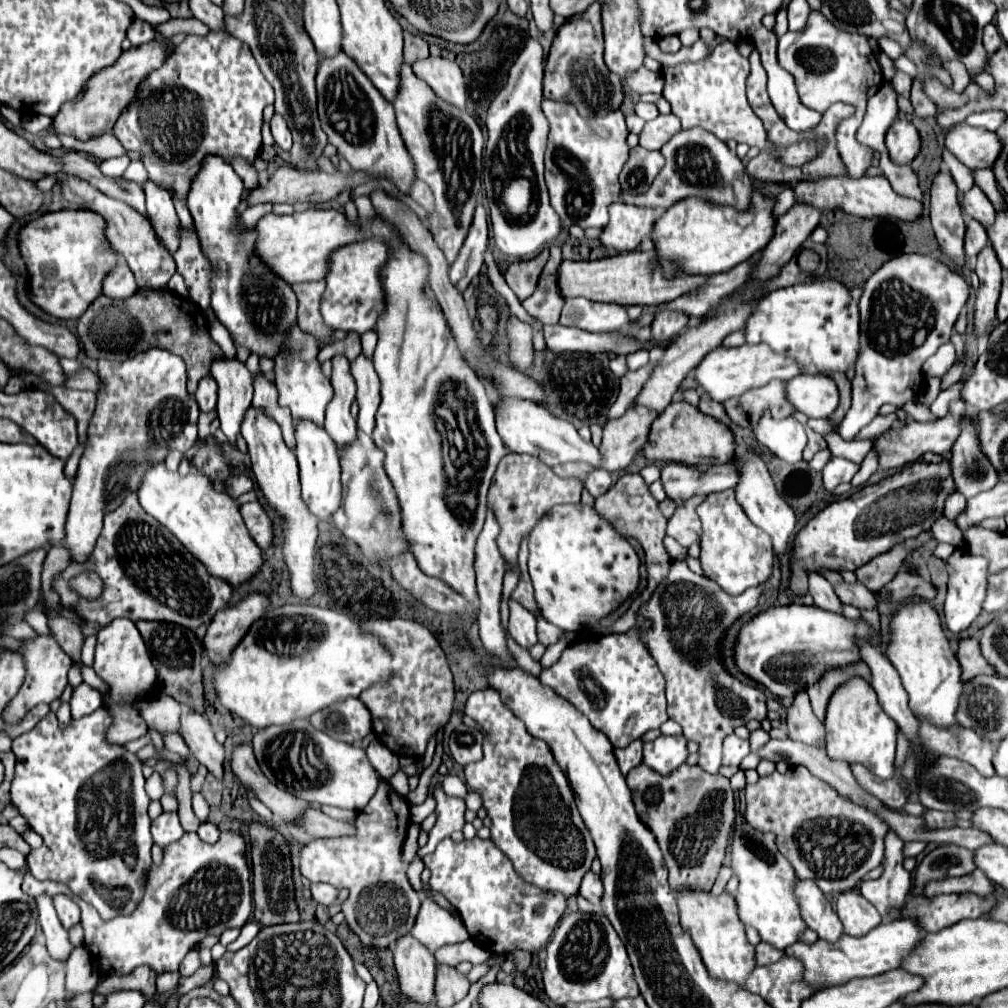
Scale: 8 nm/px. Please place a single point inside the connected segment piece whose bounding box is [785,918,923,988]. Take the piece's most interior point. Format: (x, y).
(826, 964)

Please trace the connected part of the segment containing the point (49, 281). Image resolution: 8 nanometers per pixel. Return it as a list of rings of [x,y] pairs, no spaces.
[[[89,210],[45,212],[19,230],[19,252],[25,260],[31,302],[57,320],[77,320],[99,296],[101,278],[117,264],[103,236],[105,222]]]

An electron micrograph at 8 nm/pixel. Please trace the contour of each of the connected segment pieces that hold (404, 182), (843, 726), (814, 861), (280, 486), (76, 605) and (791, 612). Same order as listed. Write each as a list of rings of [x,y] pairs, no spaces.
[[[343,50],[335,54],[335,58],[319,60],[315,84],[321,128],[337,148],[337,154],[345,158],[353,170],[365,172],[367,176],[383,176],[385,180],[391,180],[401,194],[409,196],[411,182],[415,182],[415,168],[403,146],[393,106],[375,90],[375,86],[371,86],[371,80],[355,62],[351,62],[351,58],[347,58],[347,54],[343,54]]]
[[[851,678],[831,694],[827,704],[827,714],[823,720],[827,734],[827,754],[829,758],[839,758],[845,762],[861,762],[879,778],[893,778],[895,762],[895,722],[883,712],[877,702],[877,694],[863,678]]]
[[[791,766],[785,774],[773,772],[759,778],[757,784],[745,786],[745,818],[755,830],[775,834],[779,852],[791,862],[797,878],[813,880],[823,894],[839,894],[857,888],[867,872],[883,862],[883,840],[889,830],[873,810],[843,798],[837,790],[831,790],[821,778],[815,778],[805,766]]]
[[[249,406],[247,416],[243,416],[241,434],[247,442],[253,474],[257,478],[257,484],[261,486],[267,502],[283,516],[283,554],[285,562],[291,572],[291,588],[295,596],[301,600],[311,598],[315,594],[315,542],[317,542],[317,518],[307,510],[307,504],[301,498],[301,486],[299,486],[299,468],[295,452],[283,442],[279,424],[265,414],[263,408]]]
[[[135,492],[129,494],[117,510],[113,510],[105,516],[103,532],[99,534],[91,556],[87,558],[87,562],[77,564],[77,566],[81,568],[81,572],[91,570],[91,572],[99,574],[99,578],[105,584],[103,594],[97,600],[79,600],[79,596],[73,598],[65,592],[59,592],[61,606],[73,608],[79,616],[83,616],[85,622],[97,622],[101,628],[107,626],[109,622],[113,622],[115,618],[123,616],[123,618],[129,618],[133,622],[139,622],[139,620],[173,622],[173,624],[185,626],[189,630],[195,630],[201,624],[207,626],[219,610],[225,610],[229,606],[231,592],[233,592],[233,588],[227,582],[211,578],[205,572],[203,564],[199,560],[195,560],[165,526],[155,522],[155,518],[151,518],[151,514],[147,514],[139,506],[139,500],[135,498]]]
[[[793,602],[759,612],[743,624],[733,648],[733,660],[747,678],[763,684],[773,696],[793,698],[799,690],[817,682],[827,668],[859,662],[855,638],[871,640],[873,636],[875,632],[863,618],[849,620],[833,612],[823,612],[817,606]]]

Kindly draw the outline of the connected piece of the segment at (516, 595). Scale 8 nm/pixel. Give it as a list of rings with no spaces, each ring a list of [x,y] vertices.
[[[527,538],[521,542],[519,556],[523,556],[523,564],[521,564],[521,560],[517,560],[517,566],[519,566],[521,576],[519,576],[519,584],[517,584],[517,588],[513,590],[511,598],[513,598],[513,600],[517,600],[517,602],[521,602],[521,604],[523,604],[527,610],[531,610],[533,614],[539,614],[537,604],[535,604],[535,598],[533,598],[531,578],[529,578],[529,574],[527,574]]]

